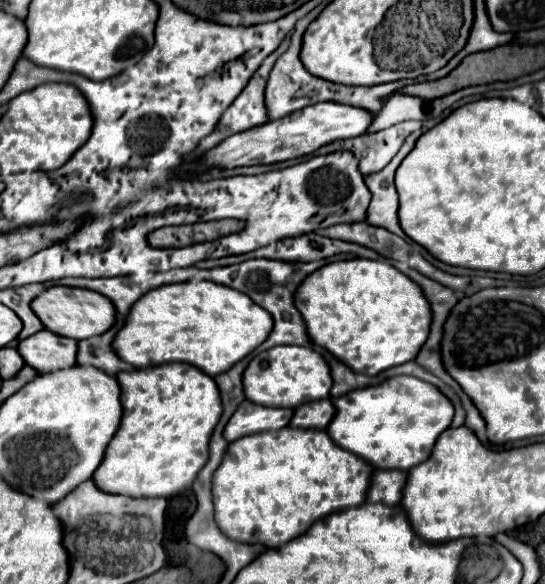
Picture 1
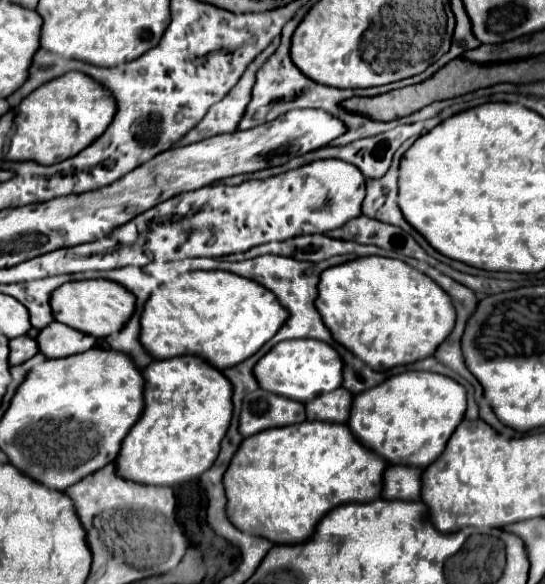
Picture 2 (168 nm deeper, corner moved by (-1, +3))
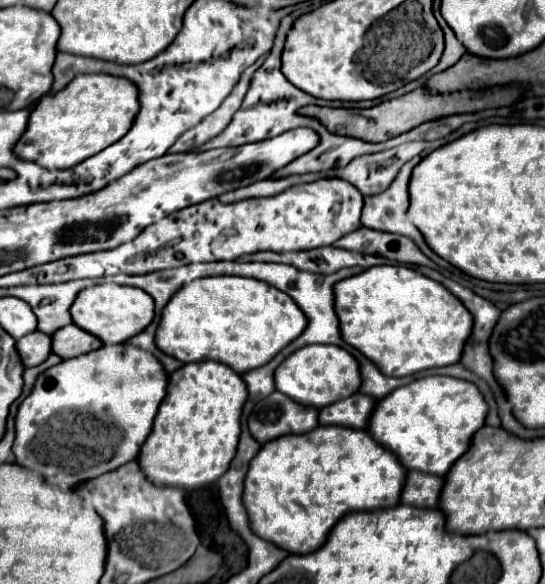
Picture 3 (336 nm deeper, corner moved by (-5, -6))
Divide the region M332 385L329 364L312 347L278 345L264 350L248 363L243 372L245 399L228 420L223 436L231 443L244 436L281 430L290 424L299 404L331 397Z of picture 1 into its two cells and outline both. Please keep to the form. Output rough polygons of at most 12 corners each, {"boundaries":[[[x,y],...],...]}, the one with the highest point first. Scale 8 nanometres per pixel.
{"boundaries":[[[278,345],[243,372],[245,399],[296,409],[331,397],[312,347]],[[244,399],[223,435],[244,436],[285,428],[294,409]]]}

